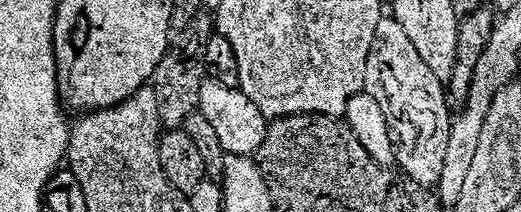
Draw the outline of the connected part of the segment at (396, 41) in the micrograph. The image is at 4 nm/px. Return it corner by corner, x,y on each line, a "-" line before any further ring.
385,16
384,21
378,23
378,31
375,33
363,92
369,100
384,107
393,120
396,118
408,123
416,131
419,138
408,159
402,163
402,169
412,181
422,188
432,190
443,179
453,148
454,115
452,119
445,87
445,82
423,61
416,45
404,37
399,21
393,16

